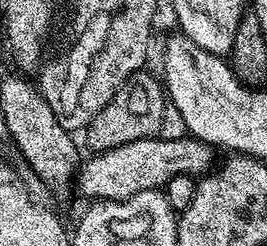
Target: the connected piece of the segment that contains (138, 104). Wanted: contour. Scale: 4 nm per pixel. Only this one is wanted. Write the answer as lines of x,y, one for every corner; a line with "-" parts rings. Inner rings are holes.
141,71
129,78
120,90
94,115
94,119
86,126
89,150
104,153
114,147
122,147
122,143
134,143
138,139
146,139
159,134
163,125
166,110
166,94
164,86
148,74

